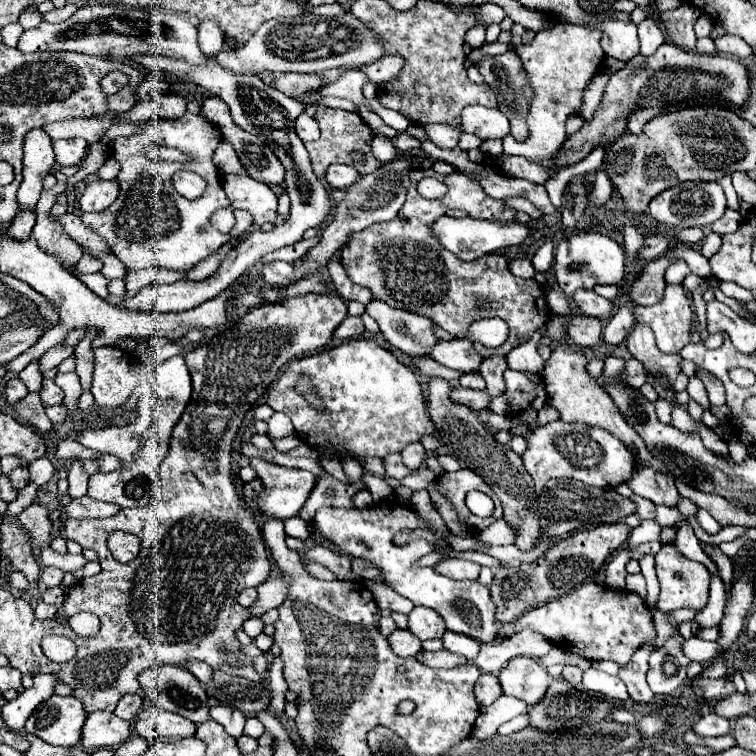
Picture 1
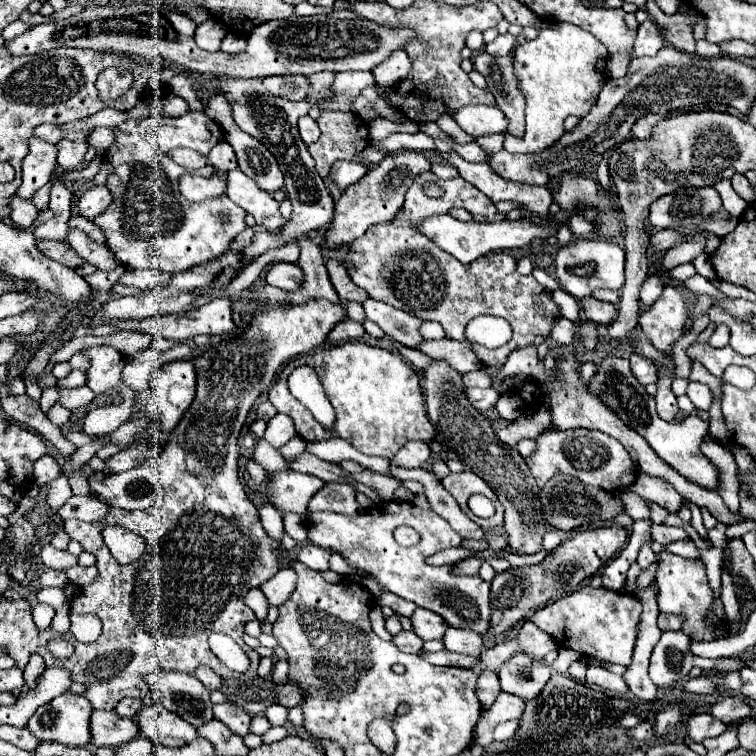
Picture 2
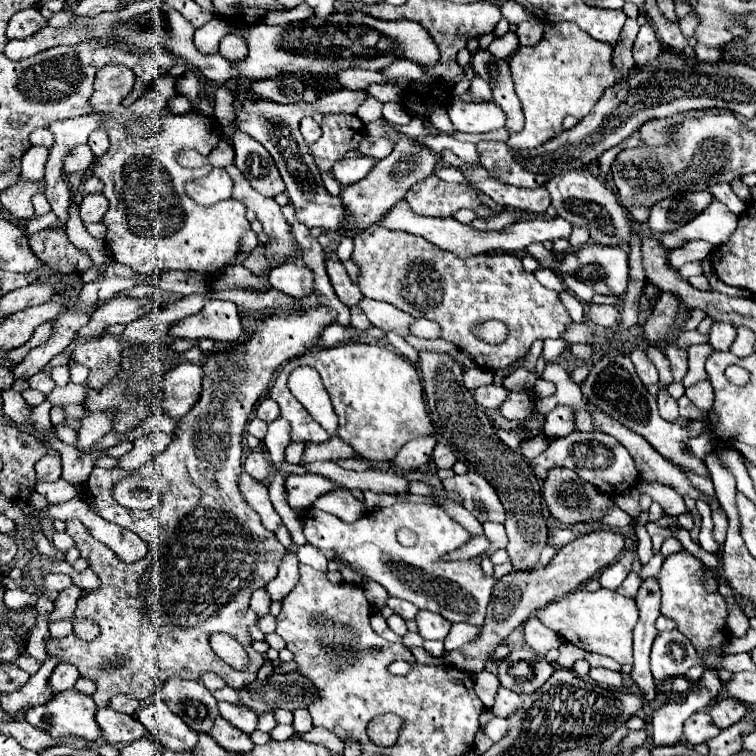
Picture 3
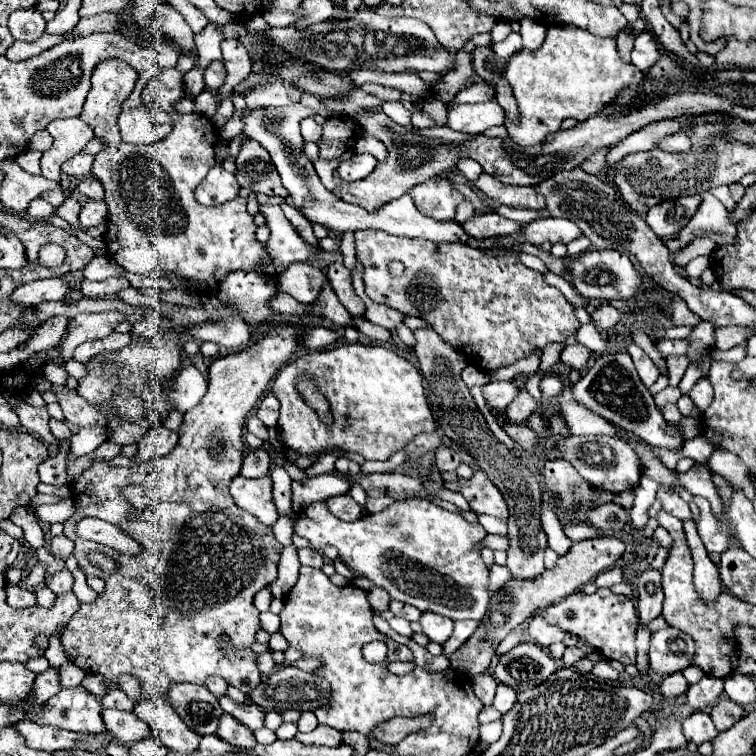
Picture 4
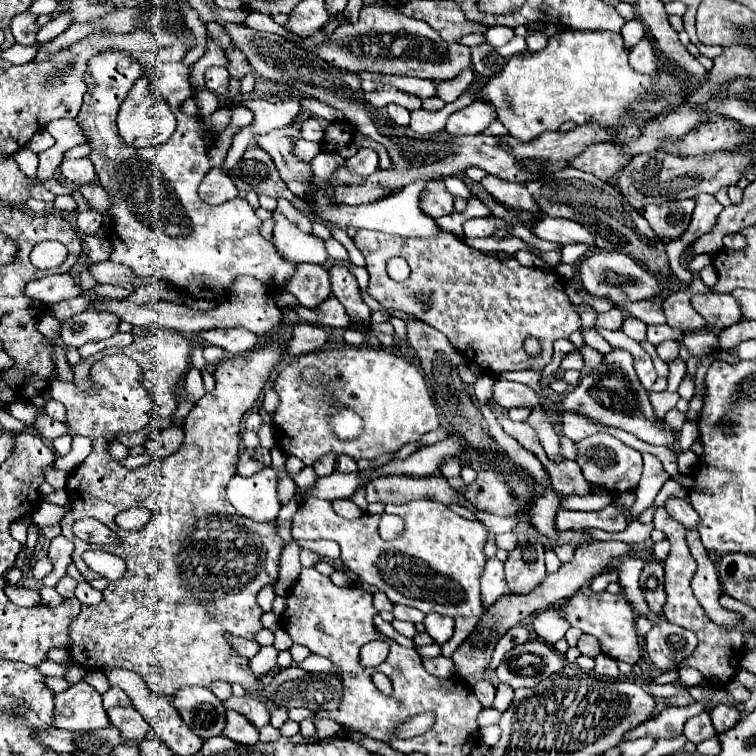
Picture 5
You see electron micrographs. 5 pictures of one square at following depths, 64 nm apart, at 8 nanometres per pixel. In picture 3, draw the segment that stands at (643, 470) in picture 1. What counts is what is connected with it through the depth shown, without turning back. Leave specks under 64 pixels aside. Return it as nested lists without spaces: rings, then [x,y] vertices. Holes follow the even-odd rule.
[[[642,478],[636,488],[642,494],[648,494],[654,502],[658,502],[668,516],[678,516],[678,514],[686,512],[684,498],[676,490],[672,490],[668,486],[662,486],[662,484],[656,484],[656,482],[648,482],[648,480]]]

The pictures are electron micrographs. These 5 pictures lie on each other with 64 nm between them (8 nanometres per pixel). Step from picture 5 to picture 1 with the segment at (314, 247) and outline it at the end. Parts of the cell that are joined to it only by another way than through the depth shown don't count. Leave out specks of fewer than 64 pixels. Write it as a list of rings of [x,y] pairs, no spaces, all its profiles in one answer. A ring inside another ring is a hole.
[[[226,174],[222,180],[222,186],[232,206],[250,212],[256,218],[256,222],[262,224],[262,222],[276,220],[278,198],[266,184],[252,180],[248,176]]]

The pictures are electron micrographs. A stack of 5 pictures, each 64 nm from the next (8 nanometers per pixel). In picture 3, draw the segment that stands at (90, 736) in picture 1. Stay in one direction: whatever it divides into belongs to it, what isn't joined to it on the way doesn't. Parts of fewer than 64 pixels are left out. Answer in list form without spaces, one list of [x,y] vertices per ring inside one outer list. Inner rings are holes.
[[[112,708],[98,710],[96,712],[96,724],[102,730],[102,740],[106,744],[112,744],[112,746],[140,740],[146,732],[134,716],[124,716]]]

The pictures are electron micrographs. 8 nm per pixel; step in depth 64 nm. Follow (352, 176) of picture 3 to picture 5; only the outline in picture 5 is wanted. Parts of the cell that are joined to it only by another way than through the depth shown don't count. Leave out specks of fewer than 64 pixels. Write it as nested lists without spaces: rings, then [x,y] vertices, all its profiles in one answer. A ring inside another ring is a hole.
[[[358,150],[346,160],[346,168],[358,176],[370,176],[378,170],[378,154],[374,150]]]

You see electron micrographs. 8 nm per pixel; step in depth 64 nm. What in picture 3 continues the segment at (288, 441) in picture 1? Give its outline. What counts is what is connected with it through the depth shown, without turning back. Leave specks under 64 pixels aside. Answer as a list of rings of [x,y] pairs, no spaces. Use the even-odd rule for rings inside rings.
[[[290,442],[285,450],[285,459],[292,464],[300,464],[305,445],[300,442]]]

